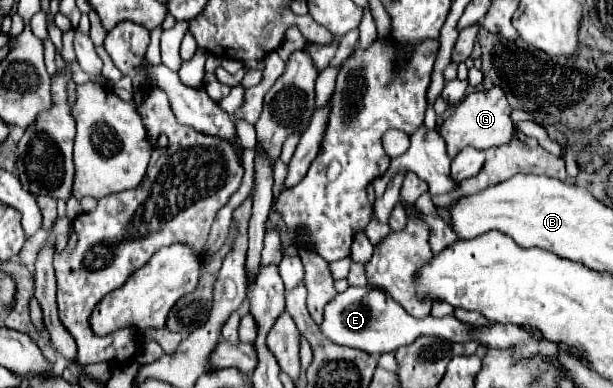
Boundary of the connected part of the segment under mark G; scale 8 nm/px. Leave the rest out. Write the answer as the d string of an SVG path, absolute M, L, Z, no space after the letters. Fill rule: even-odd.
M499 87L489 91L473 91L469 93L455 109L455 113L443 121L441 137L447 141L447 153L453 159L463 147L471 145L475 149L489 149L507 143L513 137L513 125L509 119L511 107L507 103L505 93Z

